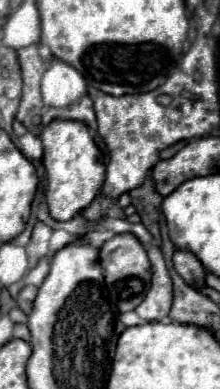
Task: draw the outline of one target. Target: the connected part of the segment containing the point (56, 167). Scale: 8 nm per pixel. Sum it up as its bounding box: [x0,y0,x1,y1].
[40,120,106,220]

